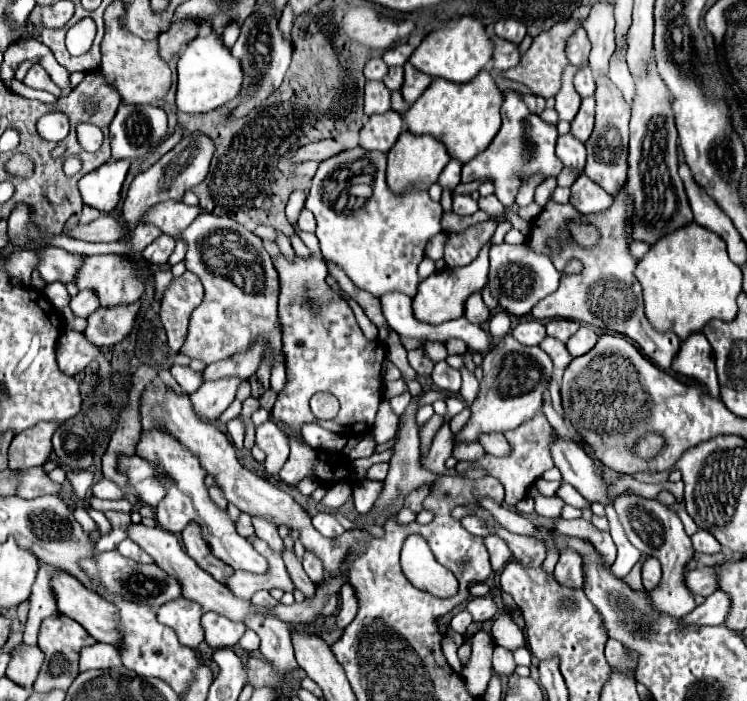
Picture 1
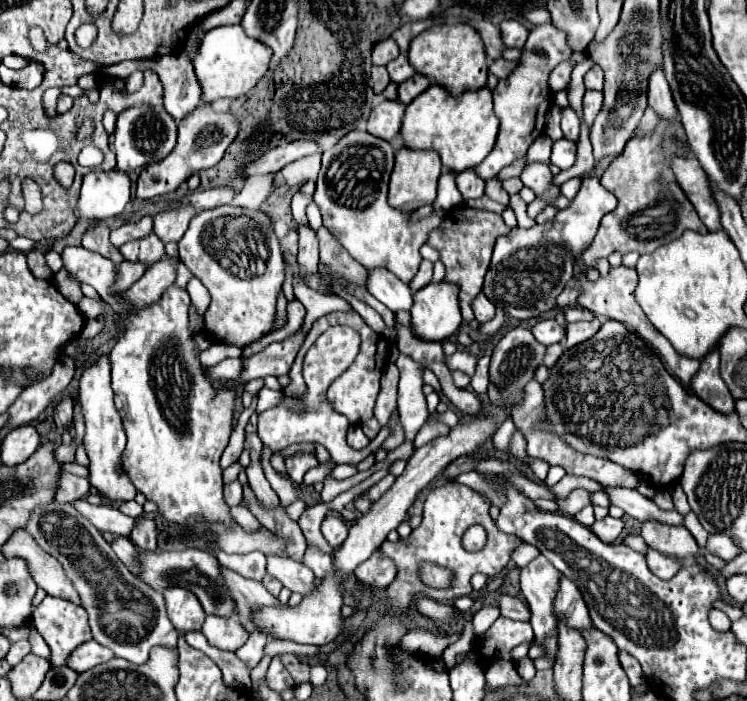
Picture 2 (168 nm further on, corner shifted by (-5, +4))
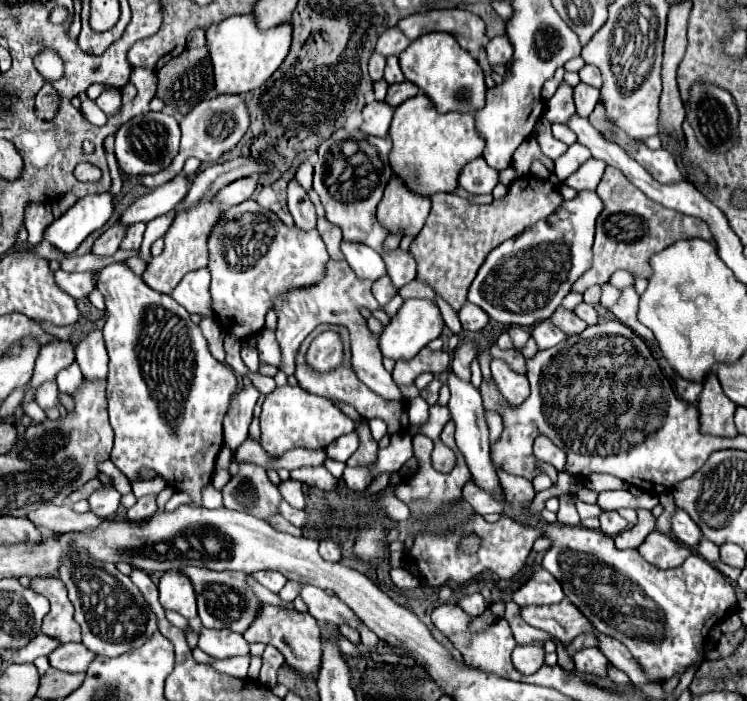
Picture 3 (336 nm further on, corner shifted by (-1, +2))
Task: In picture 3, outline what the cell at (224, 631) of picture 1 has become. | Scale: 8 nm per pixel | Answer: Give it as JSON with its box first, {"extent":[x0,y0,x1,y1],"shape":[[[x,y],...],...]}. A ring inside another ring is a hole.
{"extent":[198,629,248,659],"shape":[[[206,629],[200,631],[198,647],[212,657],[228,659],[236,655],[248,655],[248,643],[242,639],[240,633],[228,629]]]}

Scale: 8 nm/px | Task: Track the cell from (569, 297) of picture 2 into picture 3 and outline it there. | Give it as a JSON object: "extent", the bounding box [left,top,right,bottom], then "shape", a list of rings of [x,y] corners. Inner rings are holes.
{"extent":[572,165,716,293],"shape":[[[610,165],[606,167],[596,193],[604,201],[604,209],[596,219],[594,261],[592,261],[592,267],[574,283],[572,291],[584,293],[592,285],[602,285],[618,269],[624,269],[636,277],[650,279],[652,275],[650,257],[680,239],[704,239],[716,245],[716,239],[712,239],[710,227],[702,219],[696,219],[672,209],[664,209],[658,203],[652,203],[616,167],[610,167]]]}

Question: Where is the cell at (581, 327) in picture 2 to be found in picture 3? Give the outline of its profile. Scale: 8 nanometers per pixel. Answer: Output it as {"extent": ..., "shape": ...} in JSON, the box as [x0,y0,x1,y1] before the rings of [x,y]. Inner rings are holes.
{"extent":[550,307,586,335],"shape":[[[564,307],[556,309],[554,315],[550,317],[550,321],[552,321],[556,327],[560,327],[566,335],[576,335],[576,333],[582,333],[582,331],[586,329],[586,323],[584,323],[580,317],[576,317],[574,311],[564,309]]]}

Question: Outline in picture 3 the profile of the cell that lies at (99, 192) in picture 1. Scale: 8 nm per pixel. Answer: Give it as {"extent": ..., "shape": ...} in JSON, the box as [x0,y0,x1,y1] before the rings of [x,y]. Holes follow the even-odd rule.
{"extent":[44,193,112,255],"shape":[[[98,193],[80,199],[72,209],[68,209],[60,219],[44,231],[44,241],[54,245],[60,253],[70,255],[78,245],[96,229],[104,227],[112,215],[112,195]]]}

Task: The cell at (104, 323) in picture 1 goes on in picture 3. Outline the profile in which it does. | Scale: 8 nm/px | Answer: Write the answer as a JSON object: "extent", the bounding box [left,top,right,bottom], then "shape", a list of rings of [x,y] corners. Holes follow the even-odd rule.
{"extent":[142,197,226,293],"shape":[[[212,197],[212,199],[204,199],[204,203],[198,203],[196,207],[190,207],[188,211],[178,213],[176,219],[172,221],[170,229],[164,235],[164,243],[166,243],[164,251],[150,261],[146,273],[142,275],[144,283],[160,293],[172,293],[174,287],[182,281],[182,277],[186,273],[206,267],[208,265],[206,241],[212,233],[212,227],[216,227],[216,223],[220,221],[222,211],[226,211],[226,209],[220,207],[220,203],[216,203],[216,197]]]}

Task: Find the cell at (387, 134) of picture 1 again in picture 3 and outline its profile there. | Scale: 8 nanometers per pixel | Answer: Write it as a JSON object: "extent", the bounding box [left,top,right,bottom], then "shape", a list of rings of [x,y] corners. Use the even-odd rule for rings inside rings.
{"extent":[360,101,394,137],"shape":[[[380,101],[368,103],[368,105],[362,109],[364,121],[362,121],[360,129],[362,129],[366,135],[388,137],[388,129],[390,129],[392,115],[394,115],[394,109],[392,109],[388,103],[380,103]]]}

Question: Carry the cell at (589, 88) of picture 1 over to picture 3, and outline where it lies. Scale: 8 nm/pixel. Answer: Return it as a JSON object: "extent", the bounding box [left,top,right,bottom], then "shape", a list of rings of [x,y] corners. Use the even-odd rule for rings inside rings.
{"extent":[580,65,602,87],"shape":[[[584,65],[580,69],[580,79],[592,87],[600,87],[602,85],[602,77],[600,77],[600,69],[594,65]]]}

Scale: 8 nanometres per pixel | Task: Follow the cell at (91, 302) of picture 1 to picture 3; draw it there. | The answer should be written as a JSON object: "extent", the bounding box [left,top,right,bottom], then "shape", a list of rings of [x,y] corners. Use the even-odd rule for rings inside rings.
{"extent":[140,213,174,261],"shape":[[[168,213],[168,215],[160,215],[160,217],[156,217],[156,219],[152,219],[152,221],[146,223],[148,227],[146,227],[146,233],[144,233],[142,247],[140,247],[140,257],[142,257],[144,261],[150,261],[150,257],[152,257],[152,255],[150,255],[150,245],[168,231],[172,219],[174,219],[174,217],[170,217],[170,213]]]}

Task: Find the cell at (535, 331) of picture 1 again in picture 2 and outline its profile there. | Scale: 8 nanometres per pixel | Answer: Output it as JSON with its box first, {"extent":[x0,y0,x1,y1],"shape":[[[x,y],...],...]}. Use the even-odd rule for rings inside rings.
{"extent":[532,319,564,345],"shape":[[[542,319],[538,321],[532,329],[534,337],[542,343],[542,345],[552,345],[552,343],[560,343],[564,339],[564,329],[554,321],[554,319]]]}

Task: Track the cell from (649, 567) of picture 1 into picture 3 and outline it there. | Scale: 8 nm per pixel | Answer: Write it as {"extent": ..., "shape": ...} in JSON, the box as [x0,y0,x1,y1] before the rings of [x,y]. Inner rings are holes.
{"extent":[638,531,692,569],"shape":[[[652,531],[638,547],[638,551],[640,555],[644,555],[646,561],[660,569],[680,567],[692,555],[692,551],[686,545],[680,545],[670,535],[660,535],[658,531]]]}

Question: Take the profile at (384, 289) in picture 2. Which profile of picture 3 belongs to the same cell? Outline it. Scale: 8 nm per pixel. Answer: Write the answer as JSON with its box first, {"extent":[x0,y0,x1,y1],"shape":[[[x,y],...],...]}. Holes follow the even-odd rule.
{"extent":[340,243,386,281],"shape":[[[344,243],[340,245],[344,259],[348,261],[350,269],[360,277],[360,279],[370,279],[376,281],[382,275],[386,275],[384,261],[378,251],[364,243]]]}

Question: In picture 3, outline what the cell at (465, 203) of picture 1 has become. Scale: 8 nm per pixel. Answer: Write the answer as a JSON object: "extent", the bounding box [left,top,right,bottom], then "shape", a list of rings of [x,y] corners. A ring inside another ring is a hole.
{"extent":[460,157,498,193],"shape":[[[484,157],[474,159],[468,163],[460,173],[460,187],[464,187],[470,193],[492,193],[492,189],[498,183],[498,171],[488,167]]]}

